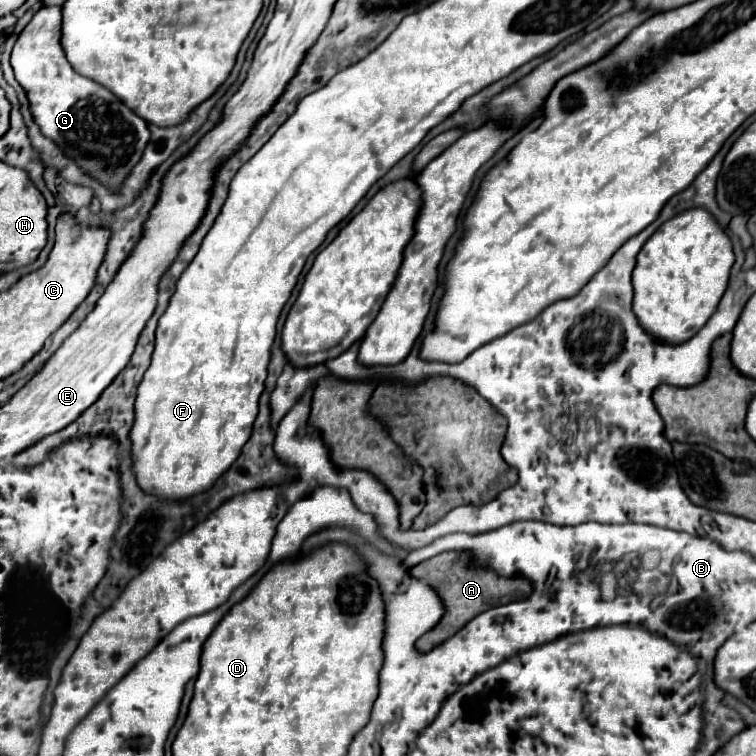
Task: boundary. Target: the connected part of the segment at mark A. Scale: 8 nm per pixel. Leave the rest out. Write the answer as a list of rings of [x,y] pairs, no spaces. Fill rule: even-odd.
[[[455,551],[441,553],[437,557],[429,559],[429,561],[423,561],[419,565],[411,567],[409,575],[413,575],[415,579],[427,581],[429,587],[435,589],[435,593],[439,595],[439,599],[443,601],[443,607],[445,607],[441,621],[417,639],[415,647],[421,653],[427,653],[435,645],[447,641],[451,635],[455,635],[461,627],[465,627],[479,613],[487,611],[491,607],[497,607],[497,605],[505,605],[505,603],[511,603],[511,601],[525,599],[531,593],[529,581],[525,581],[521,577],[515,577],[515,579],[497,577],[493,571],[487,571],[487,569],[471,569],[471,567],[467,567],[467,553],[455,553]],[[451,605],[453,605],[453,609],[451,609]]]

